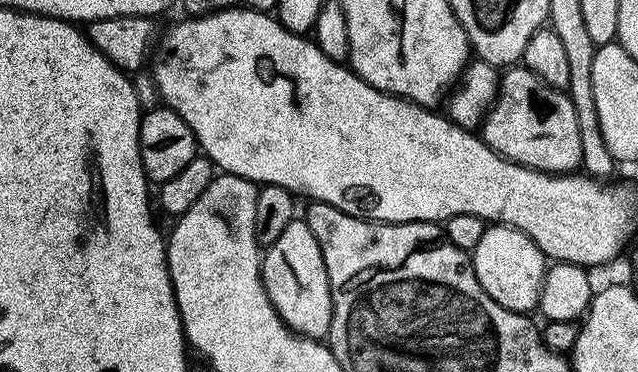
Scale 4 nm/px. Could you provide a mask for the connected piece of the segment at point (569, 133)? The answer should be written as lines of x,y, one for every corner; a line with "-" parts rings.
517,64
501,73
500,90
482,123
482,137
494,153
509,158
511,162
517,162
519,166
542,170
545,174
566,174
575,171
584,160
582,136
578,136
578,116
574,112
574,104
564,90
547,86
537,74
527,70
523,64

